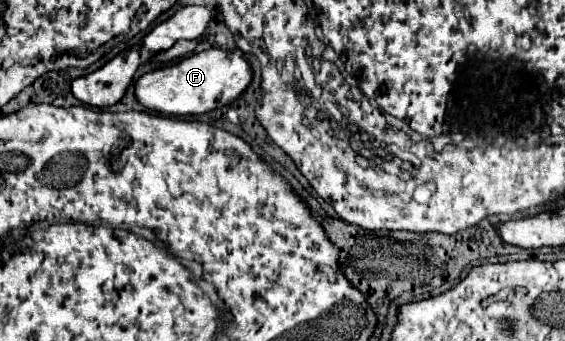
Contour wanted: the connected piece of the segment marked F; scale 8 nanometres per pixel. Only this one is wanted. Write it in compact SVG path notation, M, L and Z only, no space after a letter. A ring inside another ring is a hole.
M206 49L202 53L192 53L176 65L166 65L142 75L136 85L136 99L148 107L152 113L162 115L194 115L208 113L222 105L228 105L240 97L252 81L252 69L240 51L226 49Z

